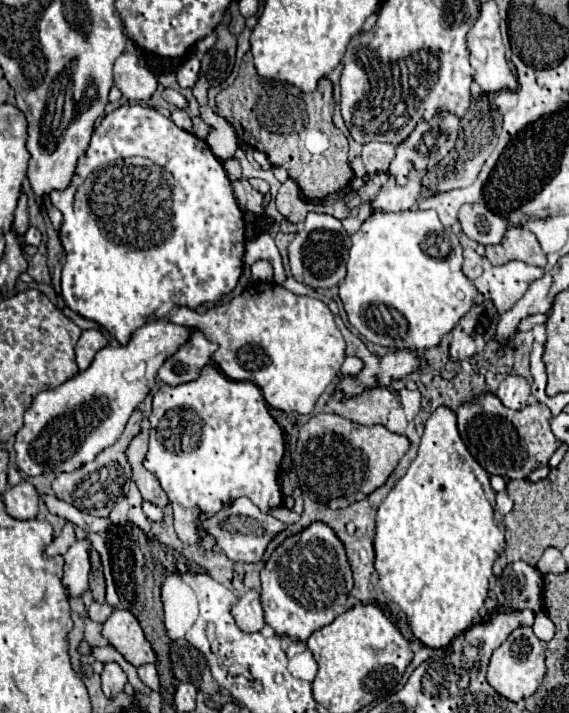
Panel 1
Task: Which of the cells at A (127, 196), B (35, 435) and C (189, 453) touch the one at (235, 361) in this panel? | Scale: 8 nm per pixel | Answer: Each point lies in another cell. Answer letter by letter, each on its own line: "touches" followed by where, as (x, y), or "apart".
A: touches (187, 307)
B: touches (181, 323)
C: touches (241, 380)

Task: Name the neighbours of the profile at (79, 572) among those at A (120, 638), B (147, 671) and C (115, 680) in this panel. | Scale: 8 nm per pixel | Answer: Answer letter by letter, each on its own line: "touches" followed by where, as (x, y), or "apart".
A: apart
B: apart
C: apart

